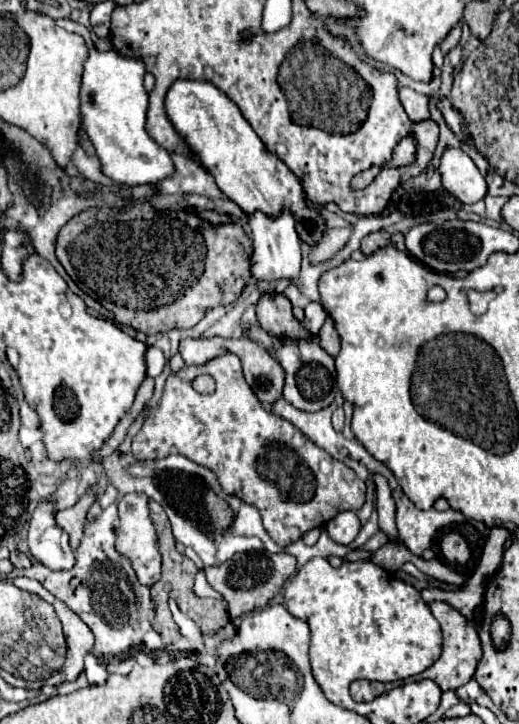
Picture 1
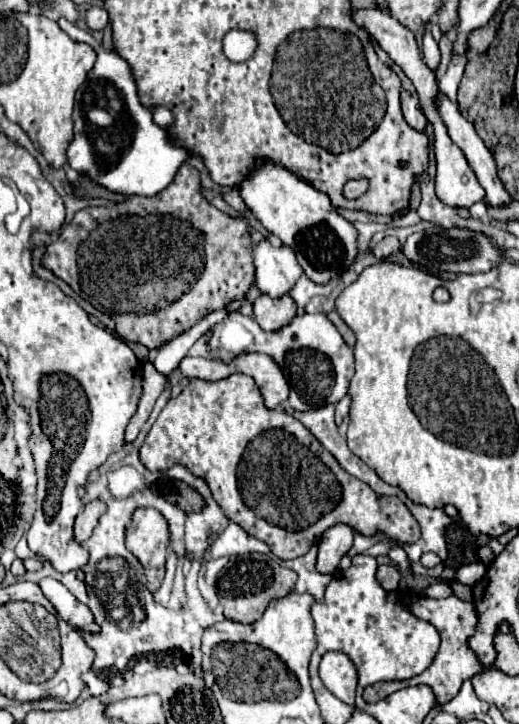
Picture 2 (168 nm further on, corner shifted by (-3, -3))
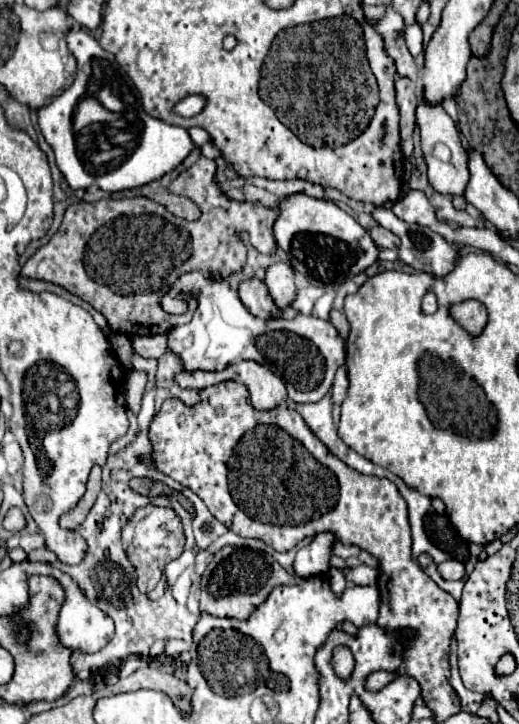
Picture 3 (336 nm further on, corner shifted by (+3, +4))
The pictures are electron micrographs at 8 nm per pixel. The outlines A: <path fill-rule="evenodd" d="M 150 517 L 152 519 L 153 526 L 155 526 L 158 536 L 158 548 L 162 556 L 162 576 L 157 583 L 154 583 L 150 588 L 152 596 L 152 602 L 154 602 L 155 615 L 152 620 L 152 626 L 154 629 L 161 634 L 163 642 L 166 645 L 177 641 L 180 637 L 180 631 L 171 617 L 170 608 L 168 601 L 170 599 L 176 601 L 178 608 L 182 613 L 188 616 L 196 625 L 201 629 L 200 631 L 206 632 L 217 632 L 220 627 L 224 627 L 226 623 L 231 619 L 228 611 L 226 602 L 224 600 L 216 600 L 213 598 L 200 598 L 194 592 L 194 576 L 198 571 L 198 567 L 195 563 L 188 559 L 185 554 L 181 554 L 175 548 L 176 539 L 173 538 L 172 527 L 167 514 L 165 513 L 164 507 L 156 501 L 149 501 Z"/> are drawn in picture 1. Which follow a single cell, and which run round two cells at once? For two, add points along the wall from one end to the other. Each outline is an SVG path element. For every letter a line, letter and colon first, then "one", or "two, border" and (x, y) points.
A: one

